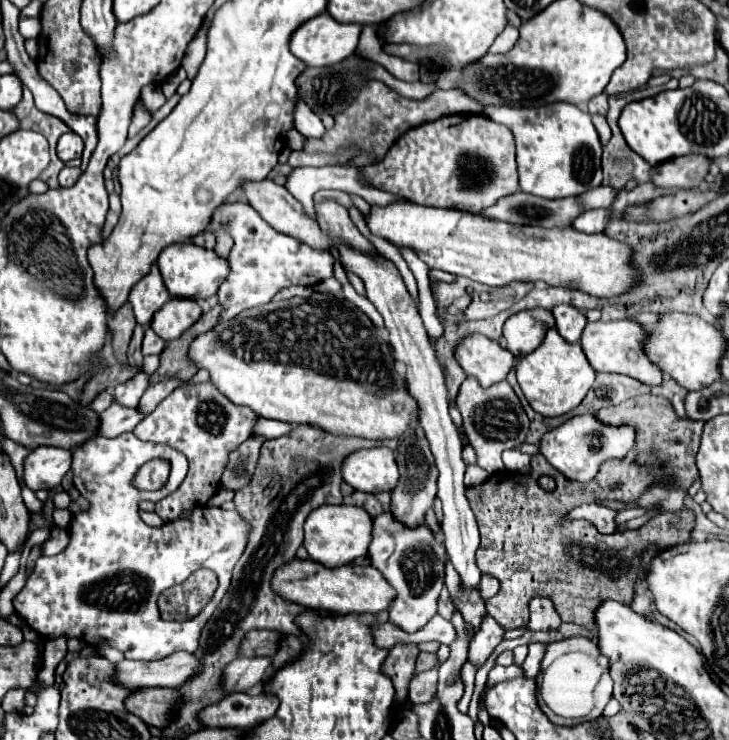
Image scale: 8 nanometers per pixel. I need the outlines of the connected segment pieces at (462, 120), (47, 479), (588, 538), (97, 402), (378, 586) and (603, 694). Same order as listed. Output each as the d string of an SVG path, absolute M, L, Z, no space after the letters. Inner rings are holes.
M444 115L404 133L378 165L364 167L364 181L368 185L374 185L376 189L390 191L418 205L476 213L486 205L498 201L498 197L504 197L504 193L516 193L520 189L514 157L514 135L506 125L494 123L482 115Z
M38 447L30 451L24 463L24 481L32 491L54 489L70 471L72 451L58 447Z
M542 455L532 457L532 473L530 475L518 475L510 471L502 471L492 475L488 481L476 487L466 489L466 497L470 501L470 507L476 515L478 529L480 529L480 547L476 553L476 561L482 573L492 575L500 581L500 591L486 601L486 611L492 615L502 629L518 629L526 627L529 621L529 603L534 597L550 597L554 601L554 607L564 623L576 623L590 631L596 631L596 609L612 599L622 605L630 605L634 599L634 585L640 571L640 555L648 551L650 545L656 545L656 553L670 549L672 545L680 545L690 541L690 533L694 529L694 513L690 509L682 507L676 513L660 513L654 519L650 519L648 525L640 527L638 531L622 531L612 535L602 535L594 529L588 521L568 521L560 523L560 519L582 503L602 503L602 501L632 501L632 483L640 483L640 469L636 469L636 463L632 457L626 457L624 461L606 461L594 481L590 483L572 483L568 477L562 477L562 473L556 473L556 469L546 463ZM540 475L550 475L556 481L554 491L544 491L538 485Z
M102 391L102 393L98 393L98 397L92 401L92 409L94 409L96 413L102 413L102 411L106 411L106 409L112 405L112 401L114 401L114 395L112 395L110 391Z
M294 559L288 565L282 565L274 573L274 591L284 595L286 599L300 603L308 609L320 611L336 611L340 615L348 613L372 613L378 615L388 611L392 601L396 599L396 589L382 577L382 573L374 567L356 567L356 565L342 565L342 567L324 567L316 561L300 561Z
M600 661L598 662L604 668L605 672L602 674L602 677L594 690L595 708L592 711L593 720L602 715L613 691L613 680L609 674L608 665L604 667Z

